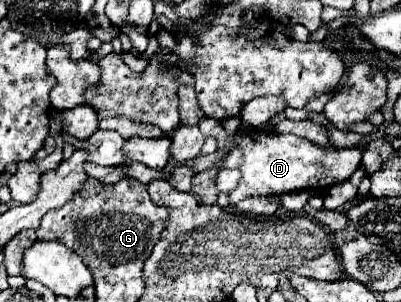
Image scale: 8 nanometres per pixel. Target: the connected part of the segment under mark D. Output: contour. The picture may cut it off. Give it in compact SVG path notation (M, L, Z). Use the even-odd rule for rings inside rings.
M202 118L198 122L198 128L204 136L214 136L218 142L218 148L230 150L232 146L240 146L244 152L244 164L240 168L242 178L234 192L230 192L230 204L244 198L254 196L270 196L280 192L294 192L294 190L324 190L334 184L340 184L348 180L354 170L360 166L362 148L348 148L348 150L324 150L306 138L294 136L294 134L262 134L258 130L250 130L244 136L228 136L218 120ZM232 140L232 146L230 146Z

